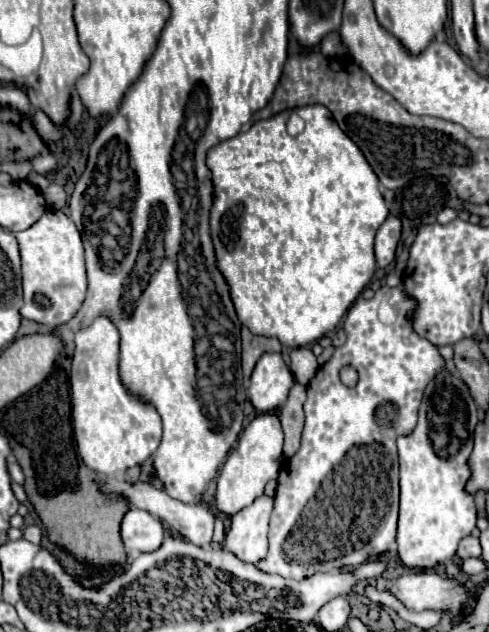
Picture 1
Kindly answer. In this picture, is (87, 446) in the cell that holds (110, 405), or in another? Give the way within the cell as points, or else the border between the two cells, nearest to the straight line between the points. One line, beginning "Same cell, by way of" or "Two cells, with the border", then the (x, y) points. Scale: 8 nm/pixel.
Same cell, by way of (90, 423)

